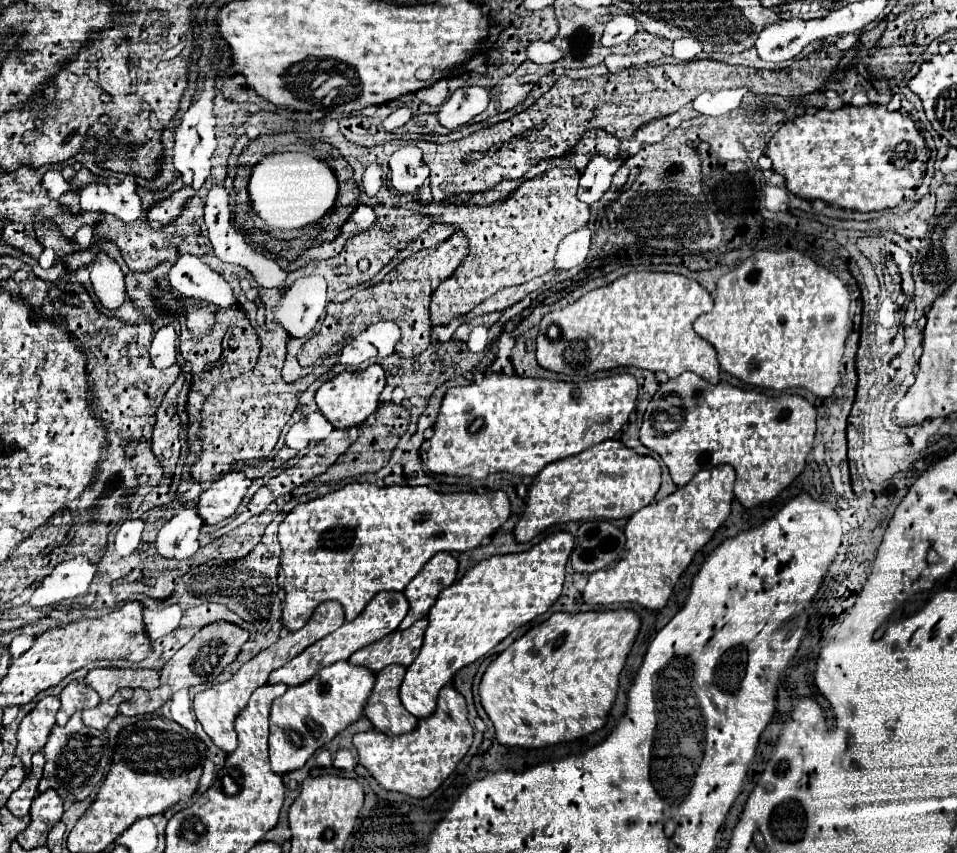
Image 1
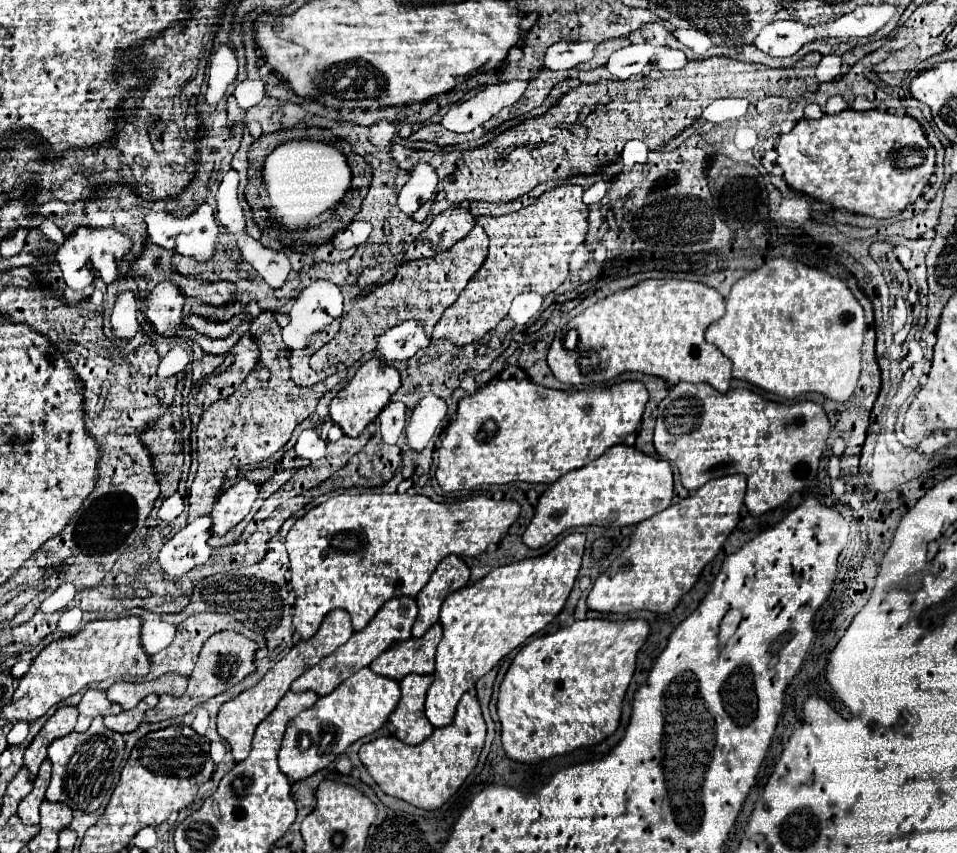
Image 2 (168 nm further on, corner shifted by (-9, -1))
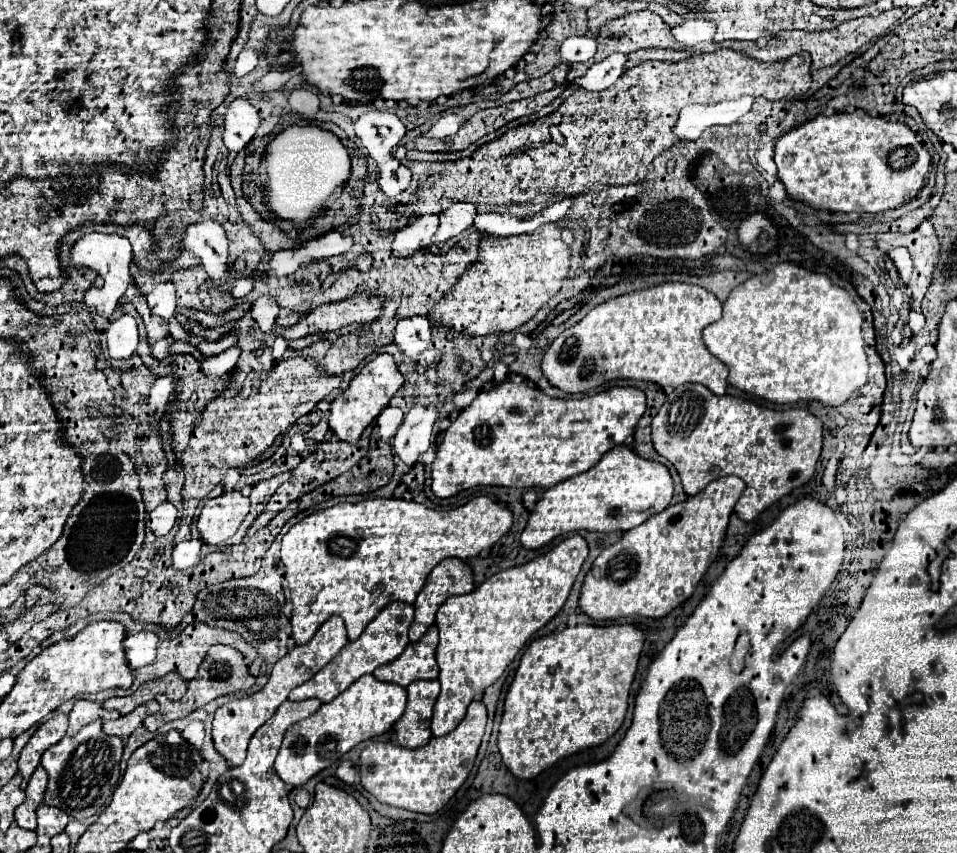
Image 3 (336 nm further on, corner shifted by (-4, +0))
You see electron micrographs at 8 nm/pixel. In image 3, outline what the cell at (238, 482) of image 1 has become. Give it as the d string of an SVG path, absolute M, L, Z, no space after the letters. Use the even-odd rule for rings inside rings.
M226 490L222 496L204 504L198 518L198 532L204 544L222 544L232 538L250 510L250 498L238 490Z

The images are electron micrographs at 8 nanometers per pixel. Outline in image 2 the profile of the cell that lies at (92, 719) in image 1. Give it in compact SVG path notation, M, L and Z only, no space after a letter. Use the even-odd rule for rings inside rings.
M147 695L143 701L137 703L137 707L129 711L121 711L119 715L107 715L105 717L105 727L117 733L131 733L137 729L137 725L143 721L143 715L149 707L157 705L157 695Z

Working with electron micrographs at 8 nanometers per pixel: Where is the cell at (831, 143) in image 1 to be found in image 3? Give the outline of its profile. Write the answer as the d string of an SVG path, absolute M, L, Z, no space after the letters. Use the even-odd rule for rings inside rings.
M854 110L852 114L832 114L828 118L816 116L814 120L804 122L800 128L794 128L778 138L774 162L778 166L778 178L786 186L790 198L816 210L846 214L876 214L890 208L900 208L916 198L918 190L926 182L926 174L930 172L930 154L906 124L890 122L882 116L874 118L864 110Z

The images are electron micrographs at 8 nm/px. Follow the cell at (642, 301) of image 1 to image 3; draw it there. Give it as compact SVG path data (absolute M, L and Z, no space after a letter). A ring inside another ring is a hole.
M666 282L658 284L646 290L636 290L618 298L612 298L604 304L598 304L592 308L576 326L564 330L548 348L542 360L542 372L548 378L548 382L566 394L584 394L592 388L602 386L602 382L608 380L644 380L654 382L662 388L666 386L680 386L688 382L698 382L710 388L716 396L726 394L728 386L728 368L724 362L720 362L716 356L712 356L702 340L702 330L720 320L722 316L722 302L710 294L708 290L694 286L694 284L682 284L682 282Z

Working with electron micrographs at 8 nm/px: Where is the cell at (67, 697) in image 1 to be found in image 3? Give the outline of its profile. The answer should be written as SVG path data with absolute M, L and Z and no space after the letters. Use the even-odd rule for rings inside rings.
M80 698L80 700L74 702L74 708L70 710L68 718L70 718L68 736L72 736L72 734L78 734L80 728L84 728L86 724L90 724L98 718L106 718L106 712L100 704L92 702L92 700L86 700L86 698Z

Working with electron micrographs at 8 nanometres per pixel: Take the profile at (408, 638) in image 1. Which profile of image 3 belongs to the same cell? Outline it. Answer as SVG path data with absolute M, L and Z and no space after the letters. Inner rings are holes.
M430 626L430 630L418 642L406 646L400 658L376 668L374 676L380 682L392 682L404 688L414 680L436 680L438 678L436 646L438 646L438 628Z

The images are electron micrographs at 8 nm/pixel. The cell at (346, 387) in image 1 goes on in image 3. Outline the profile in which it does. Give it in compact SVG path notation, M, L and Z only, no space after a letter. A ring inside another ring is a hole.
M378 354L372 362L368 362L358 376L350 382L350 386L330 404L330 416L328 426L330 430L344 442L354 444L362 436L362 432L372 424L374 418L388 406L390 398L398 392L398 388L404 384L404 376L400 374L394 358L390 354Z

